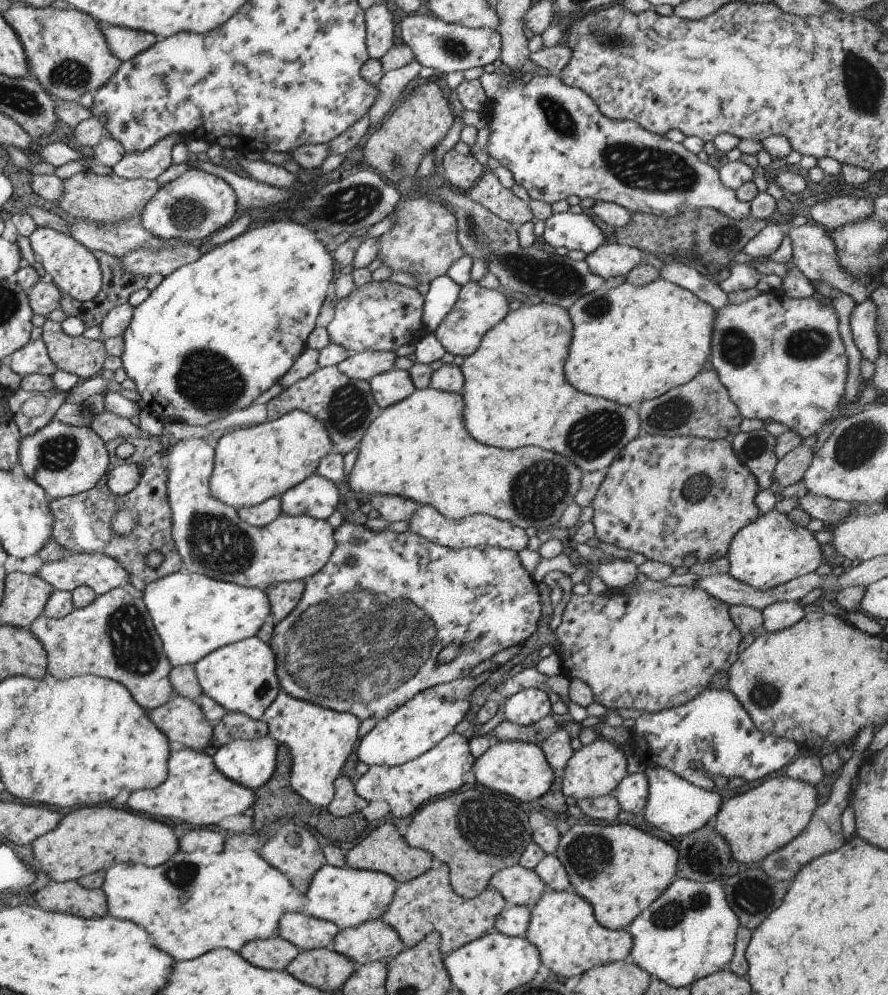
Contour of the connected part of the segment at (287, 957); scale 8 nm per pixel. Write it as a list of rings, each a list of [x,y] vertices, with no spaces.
[[[281,937],[252,940],[245,943],[239,953],[249,964],[270,971],[284,971],[299,953],[297,947]]]

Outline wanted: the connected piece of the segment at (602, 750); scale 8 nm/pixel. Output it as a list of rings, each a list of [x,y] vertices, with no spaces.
[[[599,737],[589,744],[583,745],[569,757],[564,766],[562,794],[577,802],[581,799],[609,795],[626,775],[625,760],[626,756],[620,749],[620,745],[613,740]]]

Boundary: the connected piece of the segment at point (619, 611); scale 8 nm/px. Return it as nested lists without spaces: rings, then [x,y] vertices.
[[[666,585],[656,591],[638,591],[629,594],[619,591],[607,591],[599,595],[592,595],[591,593],[586,595],[571,594],[566,603],[560,606],[553,624],[553,632],[560,644],[560,674],[565,675],[568,680],[579,678],[579,680],[586,682],[593,692],[593,702],[601,704],[611,711],[621,710],[621,708],[625,708],[625,710],[637,708],[643,710],[645,714],[649,714],[669,707],[676,707],[697,696],[704,688],[707,688],[715,673],[720,670],[728,670],[731,664],[737,660],[737,644],[739,644],[742,636],[729,618],[728,608],[729,605],[707,594],[701,587],[686,587],[684,585]]]

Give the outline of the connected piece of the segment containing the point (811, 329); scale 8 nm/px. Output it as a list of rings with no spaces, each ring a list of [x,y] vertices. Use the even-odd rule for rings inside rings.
[[[780,288],[740,304],[728,304],[716,309],[707,367],[717,373],[742,419],[779,422],[801,437],[811,436],[829,420],[843,397],[847,354],[837,324],[837,314],[831,303],[822,304],[812,295],[791,298]]]

